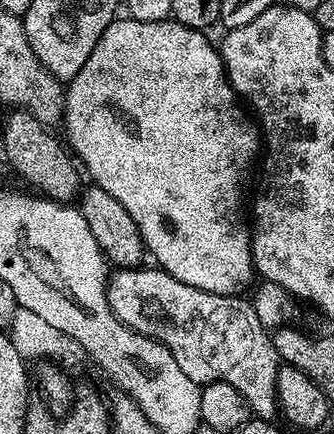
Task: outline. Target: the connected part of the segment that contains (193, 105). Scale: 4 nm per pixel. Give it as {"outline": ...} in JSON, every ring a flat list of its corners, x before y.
{"outline":[[128,16,121,17,105,29,103,36,99,36,87,64,83,64,83,68,79,68,77,75,67,83,63,115,64,141,75,155,76,161,83,167,84,173,93,177,90,178,92,185,103,188,103,192,115,196,115,200,119,200,119,204,123,204,123,208,131,212,131,220,135,220,143,236,146,251,157,261,154,263,160,269,175,276,175,280,191,288,199,288,203,292,240,295,248,288,249,281,255,278,251,230,247,225,247,218,245,222,244,216,241,215,241,185,245,182,245,173,253,166,253,150,262,149,262,135,255,126,253,131,251,123,241,123,241,110,236,102,238,99,235,97,233,85,226,79,220,49,214,43,213,46,209,43,208,33,192,30,172,20,144,22]]}

